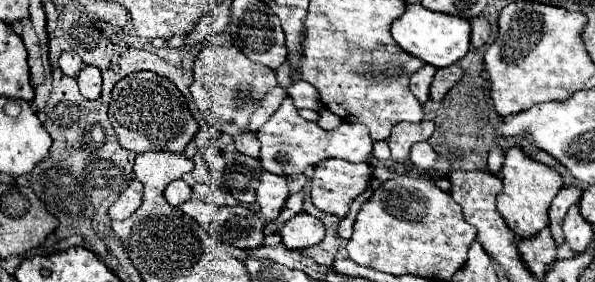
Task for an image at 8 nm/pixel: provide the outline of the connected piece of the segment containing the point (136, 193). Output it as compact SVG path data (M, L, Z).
M133 180L127 190L117 198L117 202L109 208L109 218L115 220L125 220L133 214L133 210L137 210L137 206L141 206L141 198L143 198L143 186L139 180Z

